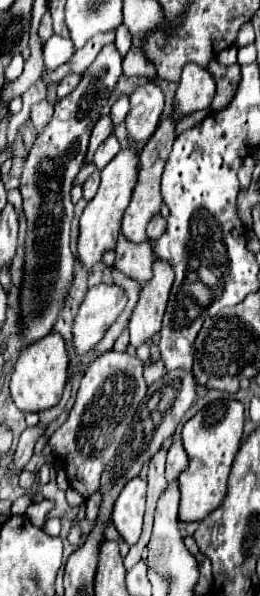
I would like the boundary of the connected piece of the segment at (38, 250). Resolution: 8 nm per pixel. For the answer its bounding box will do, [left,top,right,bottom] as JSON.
[19,44,123,344]

